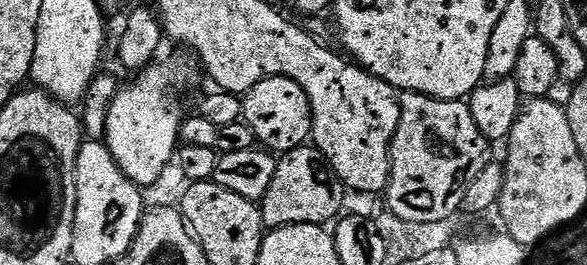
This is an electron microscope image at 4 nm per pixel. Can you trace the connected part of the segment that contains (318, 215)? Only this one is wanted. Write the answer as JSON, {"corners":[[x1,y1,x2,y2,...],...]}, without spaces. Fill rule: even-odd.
{"corners":[[313,144,297,146,281,155,276,176,268,192,260,199,262,221,270,230,278,230,282,226,326,226,343,213,346,197,346,187,321,150]]}

